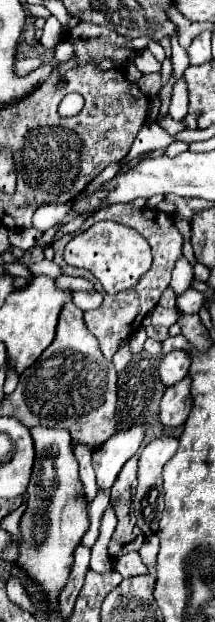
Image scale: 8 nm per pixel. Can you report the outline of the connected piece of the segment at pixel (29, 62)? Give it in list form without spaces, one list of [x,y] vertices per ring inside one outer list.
[[[22,57],[22,59],[16,61],[16,73],[18,73],[18,75],[26,75],[26,73],[30,73],[32,69],[40,67],[40,65],[42,65],[42,61],[40,61],[38,57]]]

